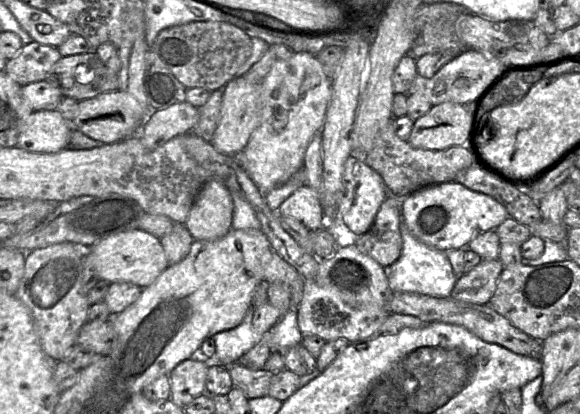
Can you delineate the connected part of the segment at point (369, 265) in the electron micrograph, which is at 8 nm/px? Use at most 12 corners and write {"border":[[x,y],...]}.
{"border":[[355,244],[318,259],[297,308],[301,334],[376,336],[394,294]]}

